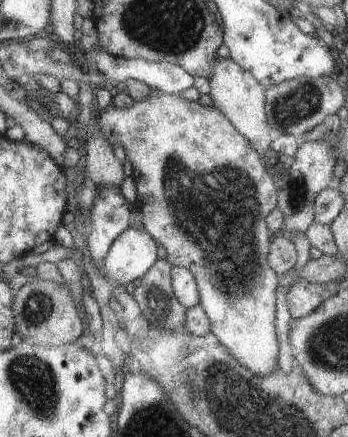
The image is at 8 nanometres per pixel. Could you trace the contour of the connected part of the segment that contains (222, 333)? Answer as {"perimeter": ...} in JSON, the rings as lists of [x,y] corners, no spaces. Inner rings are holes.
{"perimeter":[[[149,88],[150,94],[142,100],[135,101],[131,108],[110,107],[106,112],[97,114],[96,123],[104,138],[111,144],[121,144],[125,156],[132,164],[132,178],[140,200],[141,223],[154,240],[157,240],[166,250],[165,259],[172,265],[184,267],[194,275],[197,291],[199,294],[199,305],[205,312],[205,318],[209,322],[209,332],[216,336],[221,345],[238,361],[240,366],[251,370],[255,375],[265,377],[276,368],[278,358],[278,340],[276,339],[276,328],[274,327],[274,291],[278,275],[268,266],[267,254],[269,244],[273,236],[267,231],[265,225],[266,215],[277,204],[277,182],[264,170],[265,157],[258,154],[248,139],[239,133],[233,124],[214,106],[207,107],[196,103],[196,101],[185,101],[178,95],[161,93],[159,90]]]}

